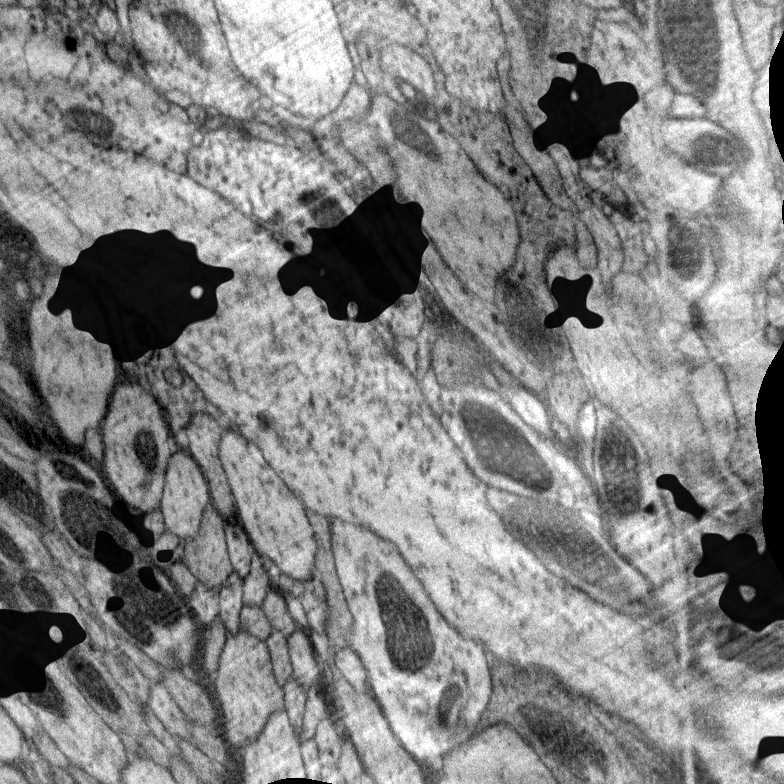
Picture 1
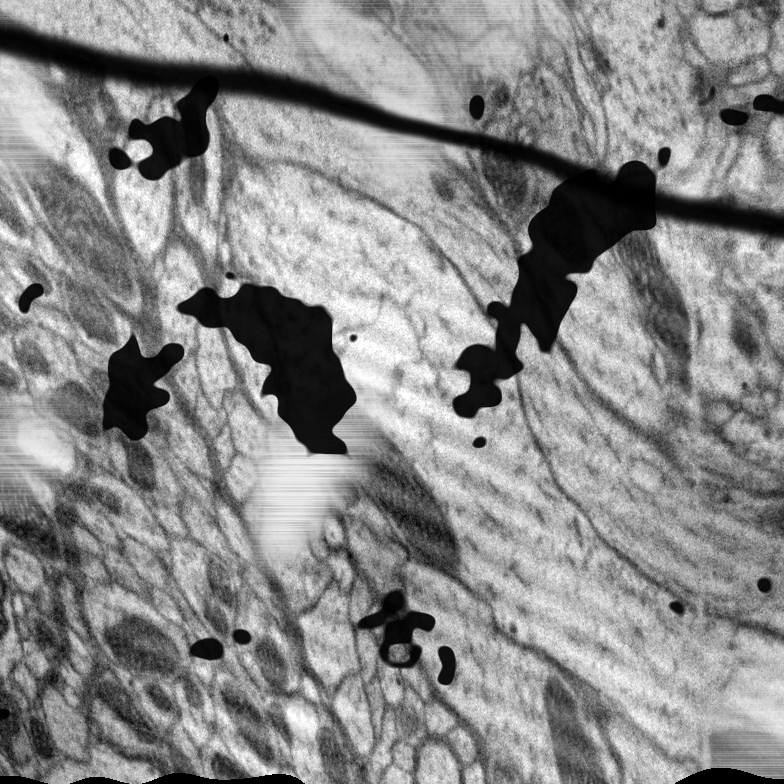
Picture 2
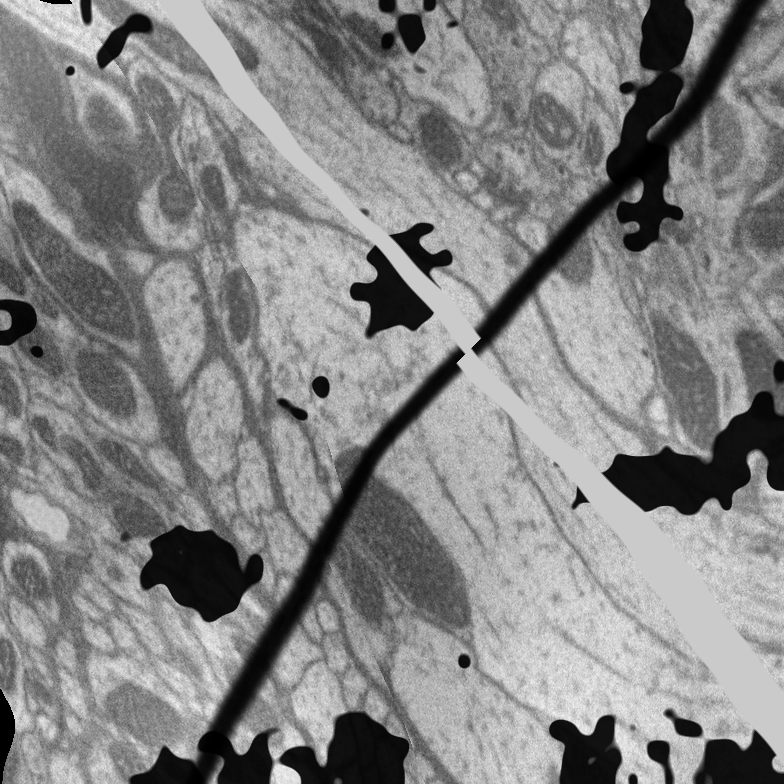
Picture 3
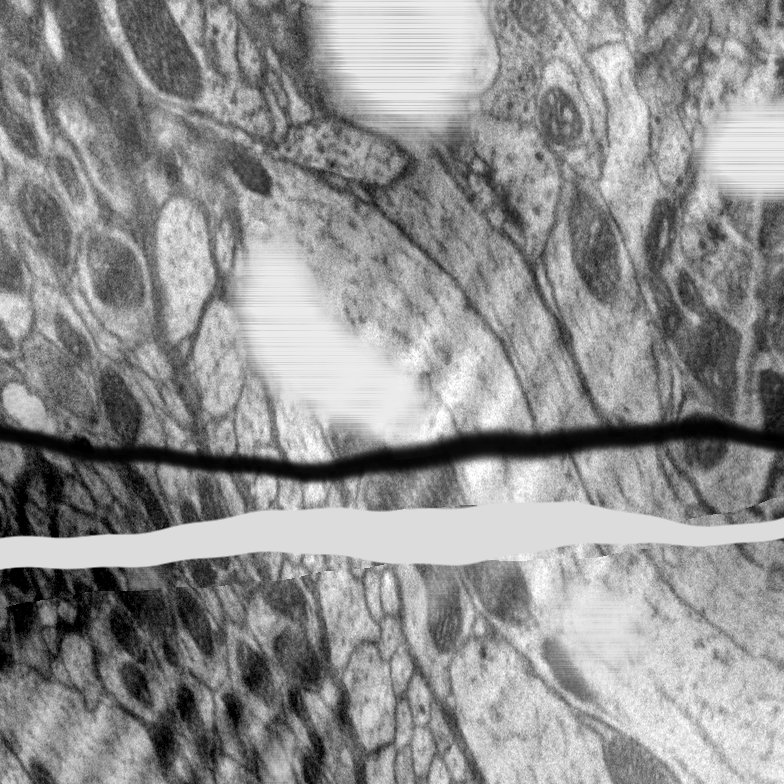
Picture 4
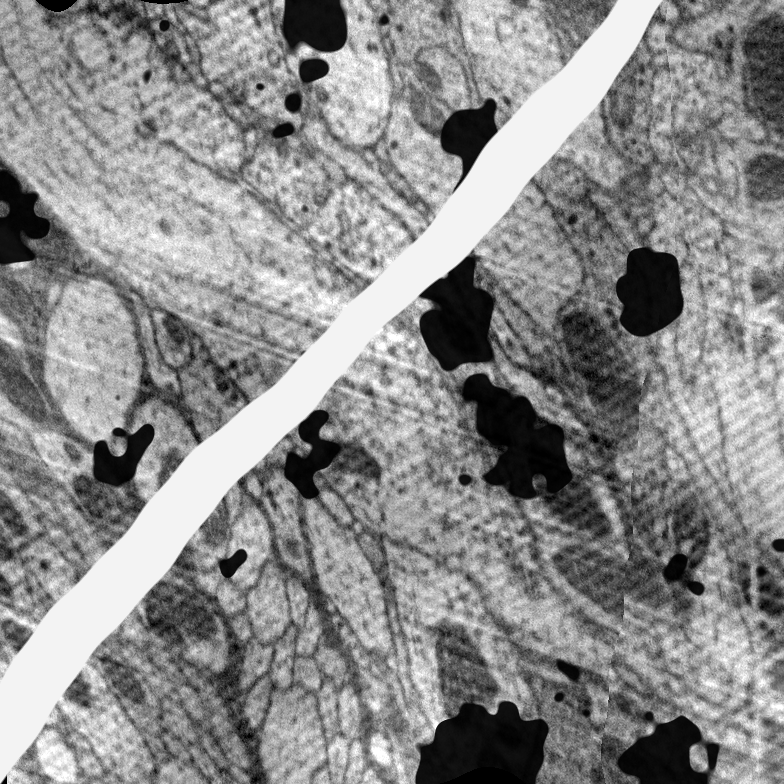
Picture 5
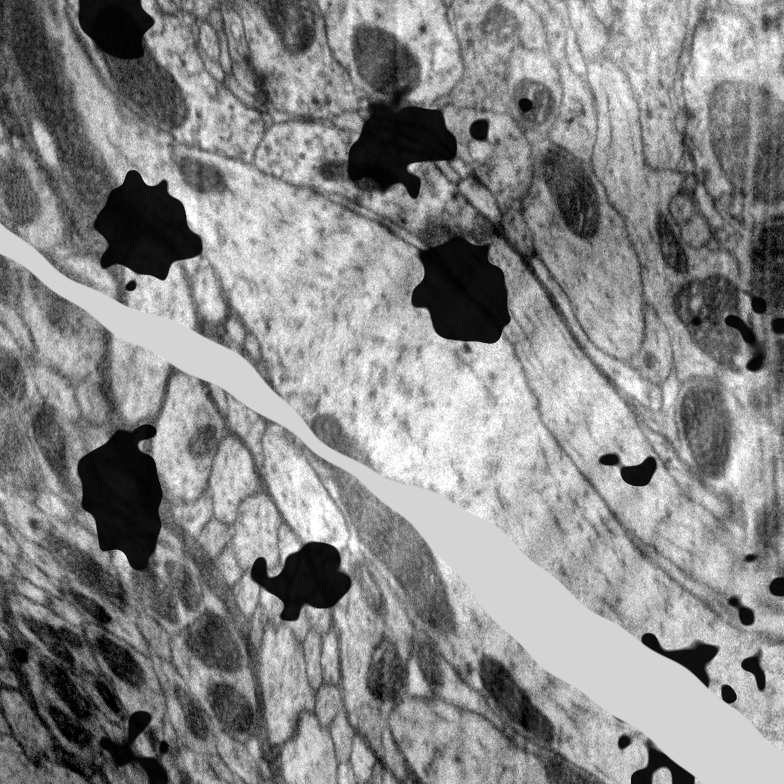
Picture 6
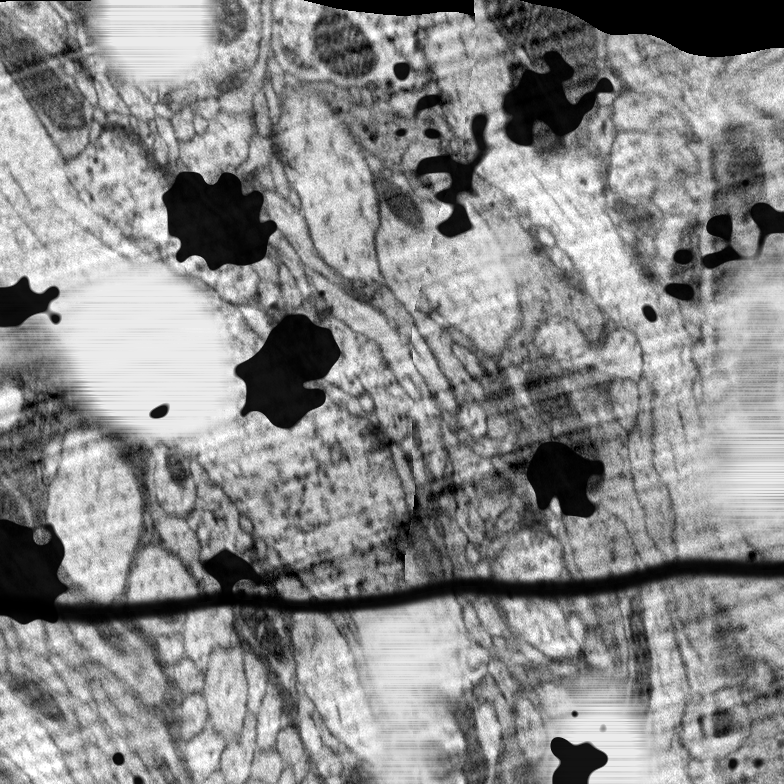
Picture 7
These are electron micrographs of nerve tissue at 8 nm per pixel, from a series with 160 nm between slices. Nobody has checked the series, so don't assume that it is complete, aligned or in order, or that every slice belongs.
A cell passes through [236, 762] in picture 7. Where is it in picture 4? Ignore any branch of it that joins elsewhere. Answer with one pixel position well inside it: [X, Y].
[290, 496]

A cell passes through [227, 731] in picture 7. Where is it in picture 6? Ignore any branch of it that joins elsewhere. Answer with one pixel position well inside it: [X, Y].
[258, 524]

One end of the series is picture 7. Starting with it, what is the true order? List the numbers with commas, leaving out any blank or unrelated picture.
7, 5, 1, 6, 4, 3, 2

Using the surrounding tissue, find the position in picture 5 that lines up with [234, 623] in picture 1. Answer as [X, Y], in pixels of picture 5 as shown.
[293, 657]

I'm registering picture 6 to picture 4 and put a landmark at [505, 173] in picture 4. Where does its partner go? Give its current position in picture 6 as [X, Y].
[493, 165]

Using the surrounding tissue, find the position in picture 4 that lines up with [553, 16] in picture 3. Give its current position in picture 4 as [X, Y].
[578, 14]

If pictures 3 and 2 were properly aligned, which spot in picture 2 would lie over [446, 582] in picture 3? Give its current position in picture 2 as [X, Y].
[448, 537]

